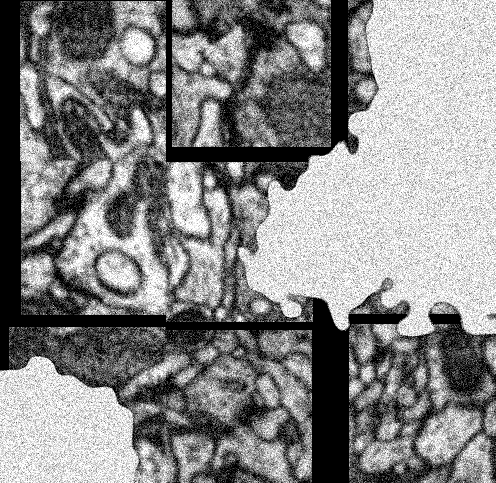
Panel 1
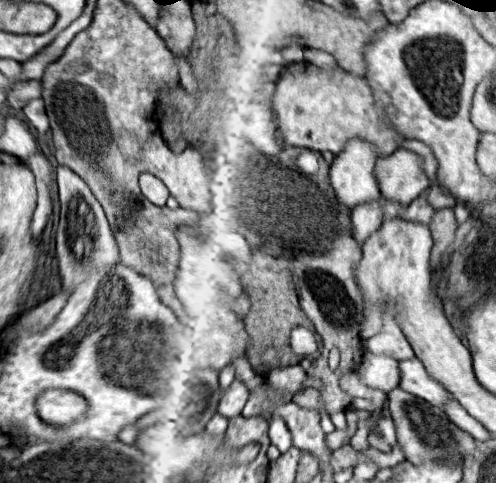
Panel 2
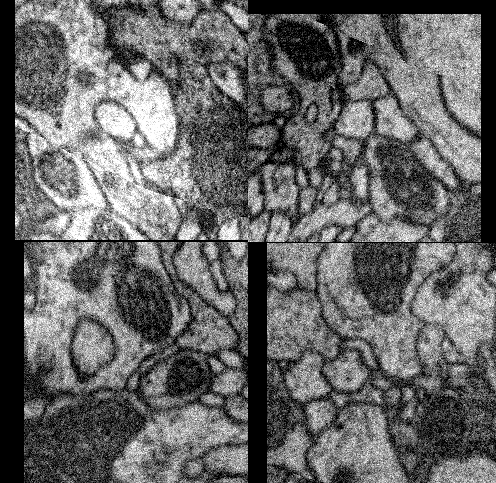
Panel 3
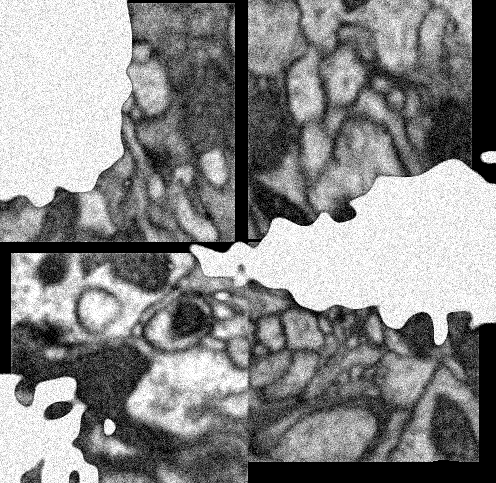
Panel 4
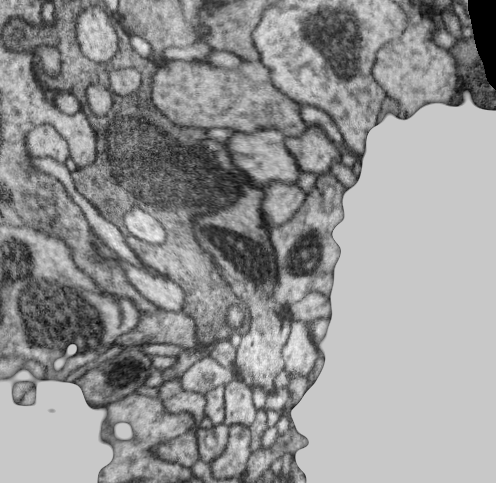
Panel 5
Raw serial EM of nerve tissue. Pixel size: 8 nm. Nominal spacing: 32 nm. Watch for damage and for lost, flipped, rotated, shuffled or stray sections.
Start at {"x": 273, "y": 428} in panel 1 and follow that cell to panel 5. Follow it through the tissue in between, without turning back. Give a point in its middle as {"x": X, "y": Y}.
{"x": 210, "y": 444}

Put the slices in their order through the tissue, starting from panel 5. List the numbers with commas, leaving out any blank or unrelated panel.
5, 4, 3, 2, 1

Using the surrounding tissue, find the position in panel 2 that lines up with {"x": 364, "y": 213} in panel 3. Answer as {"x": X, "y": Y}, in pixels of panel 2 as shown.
{"x": 396, "y": 459}

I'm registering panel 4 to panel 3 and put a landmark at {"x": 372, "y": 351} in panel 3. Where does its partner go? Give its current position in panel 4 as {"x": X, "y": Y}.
{"x": 373, "y": 37}

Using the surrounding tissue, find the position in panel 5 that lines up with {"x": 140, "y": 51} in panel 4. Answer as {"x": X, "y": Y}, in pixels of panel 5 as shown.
{"x": 69, "y": 100}

